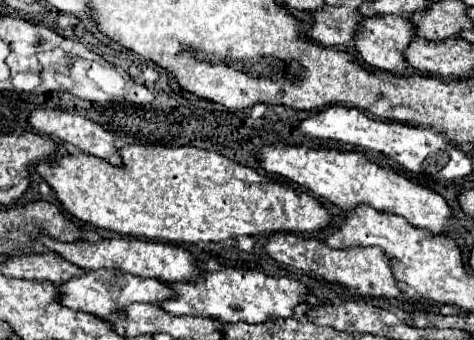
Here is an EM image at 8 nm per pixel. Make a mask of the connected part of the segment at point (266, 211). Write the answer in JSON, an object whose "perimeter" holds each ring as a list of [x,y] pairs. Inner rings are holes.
{"perimeter":[[[126,145],[120,151],[122,165],[114,167],[96,157],[62,155],[40,161],[36,173],[52,187],[66,213],[94,227],[114,231],[126,237],[166,241],[166,243],[210,243],[238,235],[272,235],[272,233],[314,233],[330,223],[330,213],[308,193],[298,193],[278,181],[262,179],[250,167],[238,165],[224,155],[196,147],[164,145]]]}

